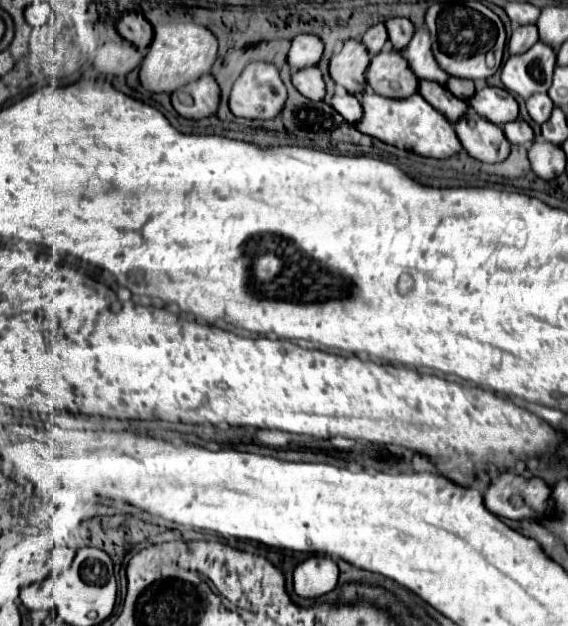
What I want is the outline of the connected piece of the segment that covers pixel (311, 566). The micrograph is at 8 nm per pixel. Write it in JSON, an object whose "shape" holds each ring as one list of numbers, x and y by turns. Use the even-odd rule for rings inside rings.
{"shape":[[310,557,294,569,292,583,298,597,322,597,336,587,338,567,330,557]]}

